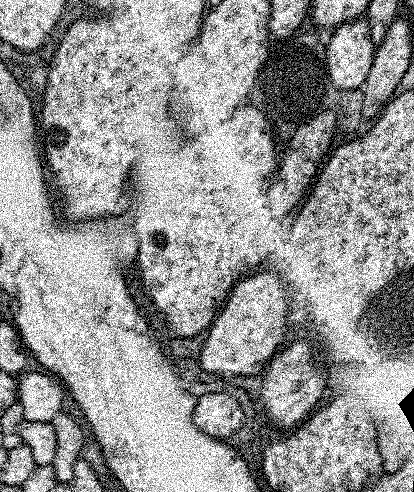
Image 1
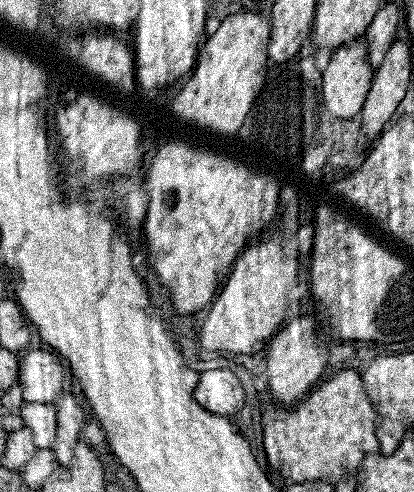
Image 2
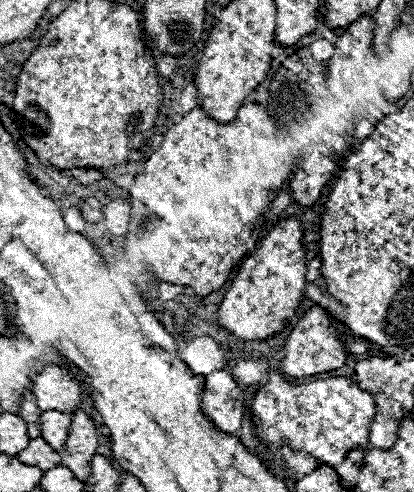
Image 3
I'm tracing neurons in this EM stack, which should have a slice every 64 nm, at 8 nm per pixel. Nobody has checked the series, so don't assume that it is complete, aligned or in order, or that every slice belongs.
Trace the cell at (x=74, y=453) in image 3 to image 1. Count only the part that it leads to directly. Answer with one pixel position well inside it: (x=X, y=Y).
(x=69, y=437)

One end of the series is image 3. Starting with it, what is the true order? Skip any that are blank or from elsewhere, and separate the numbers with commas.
3, 2, 1

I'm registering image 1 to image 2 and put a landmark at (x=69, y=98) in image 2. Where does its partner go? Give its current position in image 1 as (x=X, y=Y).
(x=58, y=138)

